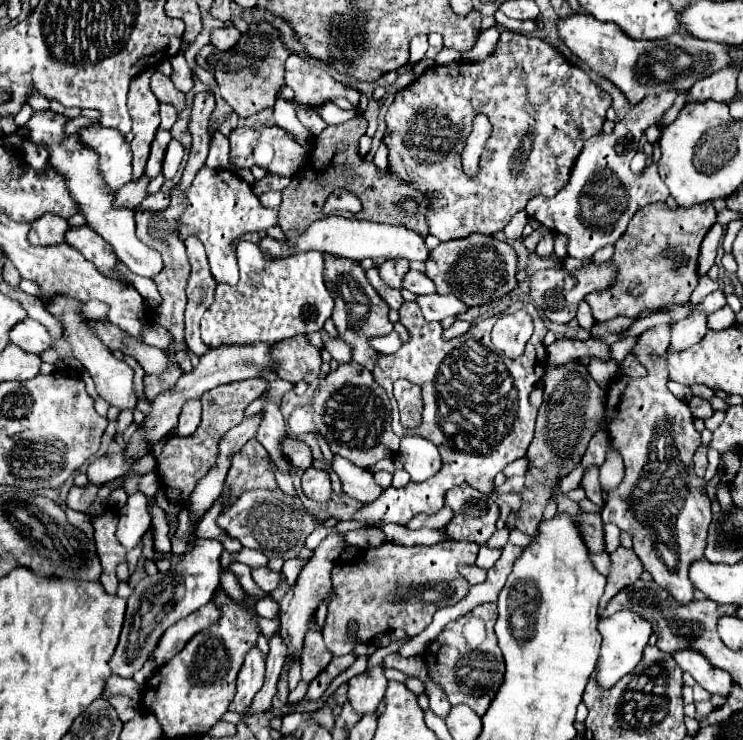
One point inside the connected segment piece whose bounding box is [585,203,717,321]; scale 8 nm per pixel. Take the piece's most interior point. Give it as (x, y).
(657, 258)

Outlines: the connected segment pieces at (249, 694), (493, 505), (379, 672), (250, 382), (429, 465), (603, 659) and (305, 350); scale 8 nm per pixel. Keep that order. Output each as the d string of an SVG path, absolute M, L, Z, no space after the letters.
M253 647L247 653L245 663L237 675L237 693L235 693L235 699L231 701L229 711L245 715L251 707L255 693L263 687L263 677L265 677L265 661L261 657L261 651Z
M459 485L447 493L445 505L455 511L455 517L443 531L455 541L471 541L477 545L485 545L487 539L495 533L499 505L493 495L479 493L469 485Z
M383 665L371 669L367 675L357 675L349 681L349 703L353 711L363 717L367 713L375 713L379 709L379 703L385 695L387 679L383 675Z
M253 377L253 379L243 379L241 381L235 381L235 383L227 383L227 385L215 387L215 389L204 393L201 396L203 412L199 429L193 435L189 435L189 437L171 437L171 439L167 439L167 443L163 447L163 453L157 459L157 473L161 477L161 483L165 487L179 489L181 495L183 495L183 501L187 503L189 493L197 485L197 479L201 479L213 467L213 463L215 463L215 459L219 455L219 451L217 451L219 439L231 427L235 427L235 425L239 425L243 421L245 407L253 399L257 399L263 393L265 387L267 387L267 383L263 379Z
M407 435L401 439L397 457L403 463L403 469L411 475L411 481L415 483L431 479L441 469L441 457L437 447L417 435Z
M619 611L613 617L601 619L599 625L597 625L597 629L599 629L601 637L603 637L603 645L601 645L601 657L599 657L599 663L597 663L595 681L597 681L599 687L609 689L621 677L625 677L627 673L631 673L639 665L641 655L643 655L643 647L647 645L649 635L653 631L651 631L651 623L645 621L645 619L641 619L633 611Z
M305 335L291 337L287 341L279 341L279 345L273 345L271 361L275 373L293 385L299 381L313 383L319 377L321 355Z

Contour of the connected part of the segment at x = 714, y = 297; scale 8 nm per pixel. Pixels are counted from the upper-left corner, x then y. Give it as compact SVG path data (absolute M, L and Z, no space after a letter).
M720 289L707 295L707 297L705 297L705 299L696 306L691 305L689 302L685 304L685 306L689 308L690 311L696 309L700 311L705 311L708 314L720 309L725 305L726 305L726 297L723 291Z

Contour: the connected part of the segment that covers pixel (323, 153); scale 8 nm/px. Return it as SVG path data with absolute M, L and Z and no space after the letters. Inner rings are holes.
M355 119L345 121L341 125L329 125L317 139L315 139L315 149L309 151L311 157L311 169L315 175L295 175L291 177L291 185L283 189L283 201L279 207L279 227L283 229L285 237L295 237L303 233L313 221L321 219L321 209L325 199L337 189L343 187L351 193L355 193L363 205L363 209L355 215L357 219L367 219L367 221L379 221L379 223L391 223L391 225L403 225L411 231L417 231L421 237L427 237L427 225L425 225L425 211L429 204L427 197L419 190L413 189L407 182L400 179L393 179L393 175L379 173L377 167L357 155L359 147L359 127L355 133ZM404 198L415 199L422 205L423 211L418 217L407 215L403 209L399 209L399 201Z

